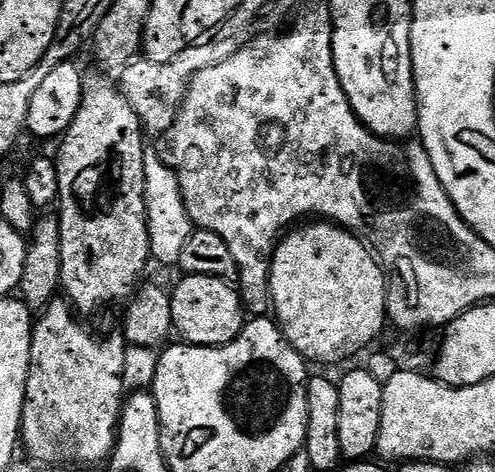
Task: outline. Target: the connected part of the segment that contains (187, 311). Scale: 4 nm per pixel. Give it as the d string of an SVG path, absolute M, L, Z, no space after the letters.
M185 275L184 280L176 284L176 289L172 288L170 295L172 299L172 327L175 335L183 343L196 344L200 348L217 348L223 344L230 343L243 330L246 323L246 309L239 291L229 281L222 278L210 278L209 276L189 276Z

